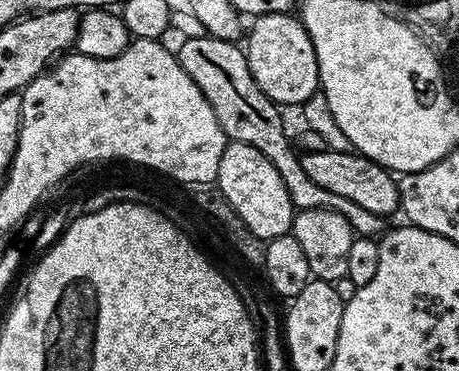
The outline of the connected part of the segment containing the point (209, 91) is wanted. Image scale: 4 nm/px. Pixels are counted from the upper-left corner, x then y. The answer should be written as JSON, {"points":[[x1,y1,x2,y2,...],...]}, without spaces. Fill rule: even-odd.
{"points":[[186,36,180,41,182,44,175,48,177,61,191,74,191,78,203,90,203,94,209,102,211,108,215,110,215,116,219,118,221,129,225,131,226,137,232,142,243,142,247,146,255,146,269,162,279,170,283,178,283,184,287,186,287,194,291,198,294,209,300,210,305,208,330,208,332,211,338,211,339,214,345,215,347,222,353,227,357,236,380,237,386,231,386,221,379,214,371,214,364,206,358,206,357,203,351,202,351,198,339,198,339,194,331,194,331,190,323,190,323,186,315,186,311,178,307,178,307,170,303,170,301,165,301,156,299,152,289,145,289,136,285,133,285,124,281,121,282,109,274,104,263,90,255,82,255,78,249,69,249,63,245,57,244,51,231,40,220,40,217,36]]}

